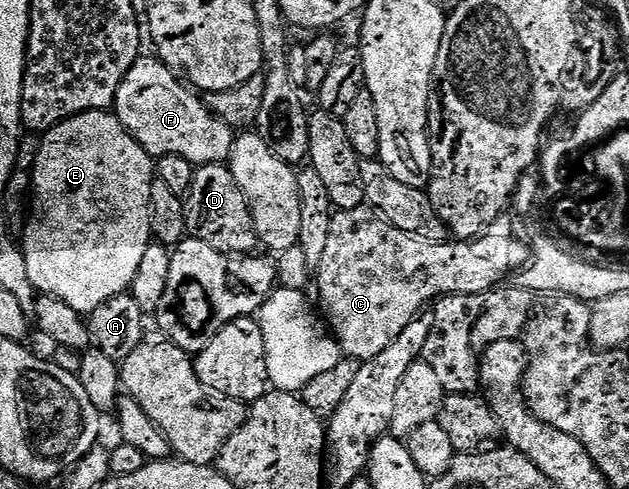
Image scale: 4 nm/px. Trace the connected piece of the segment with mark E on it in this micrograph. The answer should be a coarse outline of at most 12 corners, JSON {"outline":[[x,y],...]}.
{"outline":[[116,114],[44,132],[20,240],[82,313],[151,242],[154,156]]}

